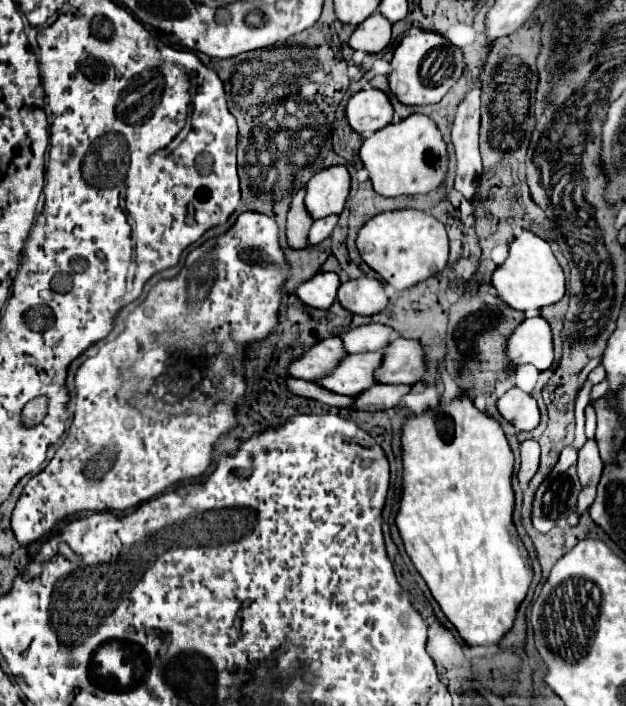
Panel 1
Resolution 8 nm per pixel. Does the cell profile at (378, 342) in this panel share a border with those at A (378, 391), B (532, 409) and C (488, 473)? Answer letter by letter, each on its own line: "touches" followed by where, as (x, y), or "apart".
A: apart
B: apart
C: apart

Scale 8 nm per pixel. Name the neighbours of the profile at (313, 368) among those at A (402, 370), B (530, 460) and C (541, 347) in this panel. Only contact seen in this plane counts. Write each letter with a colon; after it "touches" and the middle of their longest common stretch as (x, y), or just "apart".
A: apart
B: apart
C: apart

